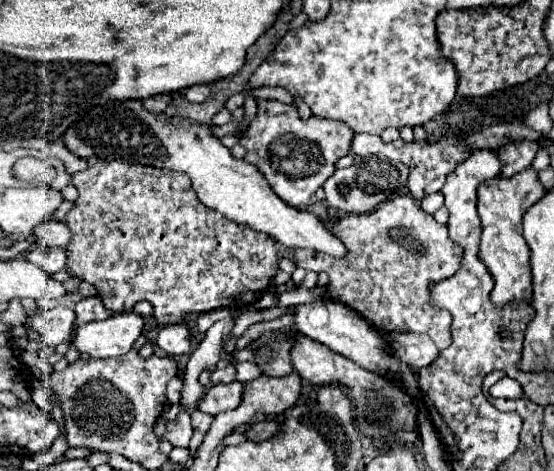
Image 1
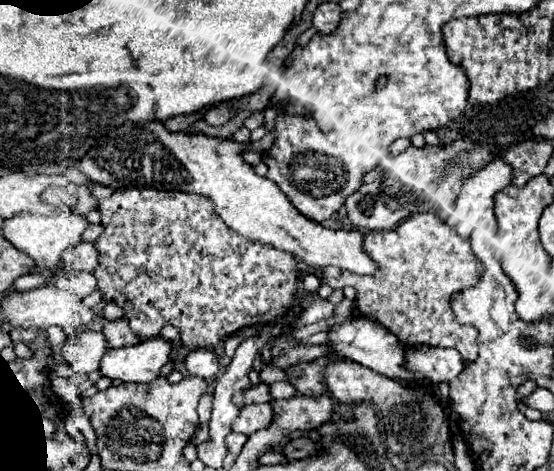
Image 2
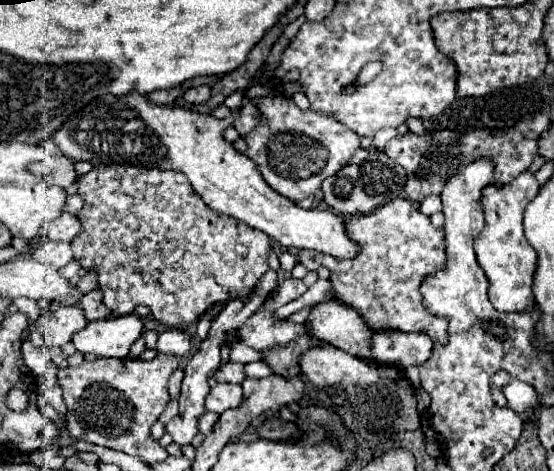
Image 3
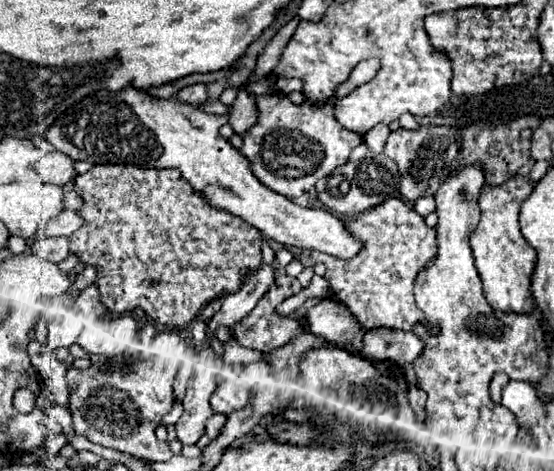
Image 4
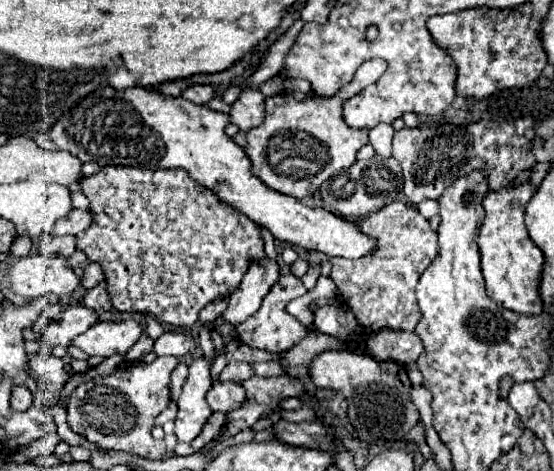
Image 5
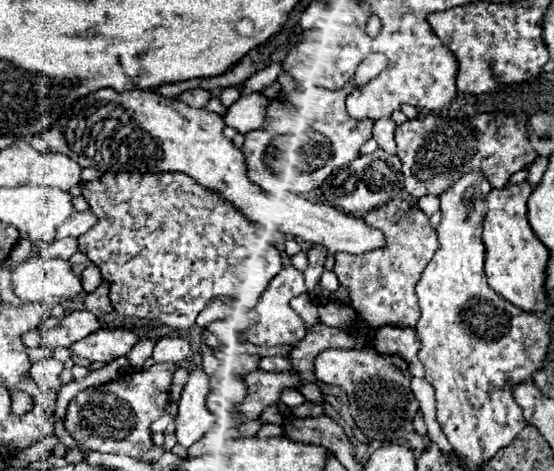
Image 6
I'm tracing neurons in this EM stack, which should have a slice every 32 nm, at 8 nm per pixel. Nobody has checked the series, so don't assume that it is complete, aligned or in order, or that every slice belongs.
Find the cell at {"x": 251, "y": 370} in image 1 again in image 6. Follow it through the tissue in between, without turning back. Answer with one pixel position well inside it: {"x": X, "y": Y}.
{"x": 273, "y": 364}

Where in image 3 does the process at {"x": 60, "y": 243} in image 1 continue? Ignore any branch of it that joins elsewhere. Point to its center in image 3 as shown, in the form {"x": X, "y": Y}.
{"x": 68, "y": 227}

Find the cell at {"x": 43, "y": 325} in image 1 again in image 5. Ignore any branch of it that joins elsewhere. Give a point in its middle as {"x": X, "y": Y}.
{"x": 76, "y": 320}

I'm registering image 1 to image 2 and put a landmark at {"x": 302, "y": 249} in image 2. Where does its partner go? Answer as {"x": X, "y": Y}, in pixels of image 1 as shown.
{"x": 278, "y": 230}

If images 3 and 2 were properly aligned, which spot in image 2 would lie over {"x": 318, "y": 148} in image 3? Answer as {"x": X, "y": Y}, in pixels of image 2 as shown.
{"x": 339, "y": 165}

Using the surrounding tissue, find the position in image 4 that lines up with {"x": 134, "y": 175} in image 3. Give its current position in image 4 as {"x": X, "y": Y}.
{"x": 129, "y": 174}

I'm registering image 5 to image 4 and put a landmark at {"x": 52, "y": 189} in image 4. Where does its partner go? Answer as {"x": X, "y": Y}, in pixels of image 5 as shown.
{"x": 57, "y": 190}

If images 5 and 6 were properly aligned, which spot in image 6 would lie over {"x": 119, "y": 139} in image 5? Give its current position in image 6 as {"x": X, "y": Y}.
{"x": 117, "y": 144}

